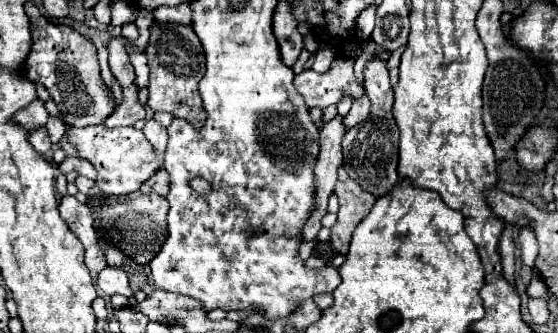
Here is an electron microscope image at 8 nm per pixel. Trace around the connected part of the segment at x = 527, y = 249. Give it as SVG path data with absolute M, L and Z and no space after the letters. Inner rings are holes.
M520 229L518 233L518 247L520 247L520 259L524 265L532 267L534 259L538 255L538 241L530 229Z

